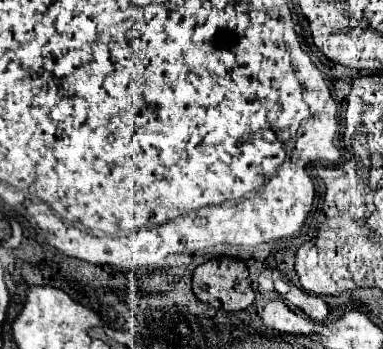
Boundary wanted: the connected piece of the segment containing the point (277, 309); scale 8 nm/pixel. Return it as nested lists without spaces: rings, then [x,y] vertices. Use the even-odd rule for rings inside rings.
[[[272,297],[266,301],[264,311],[262,311],[262,319],[266,325],[282,331],[282,333],[296,333],[296,321],[300,321],[302,317],[296,315],[282,297]]]

